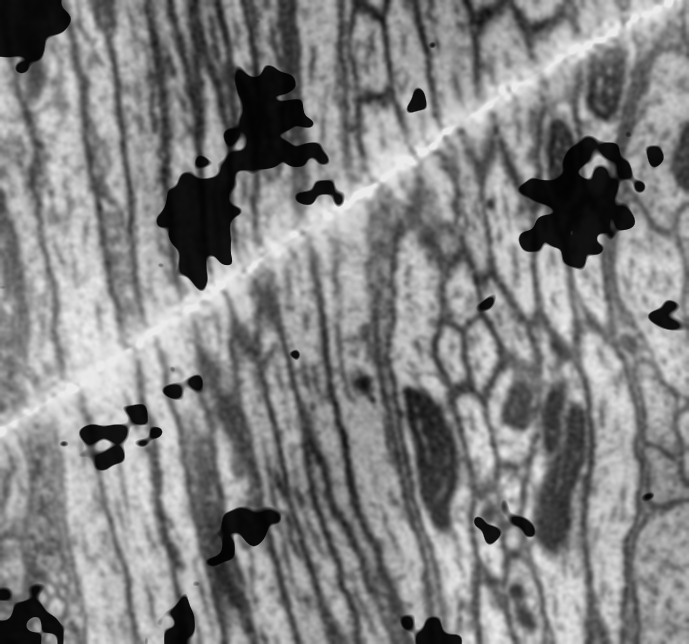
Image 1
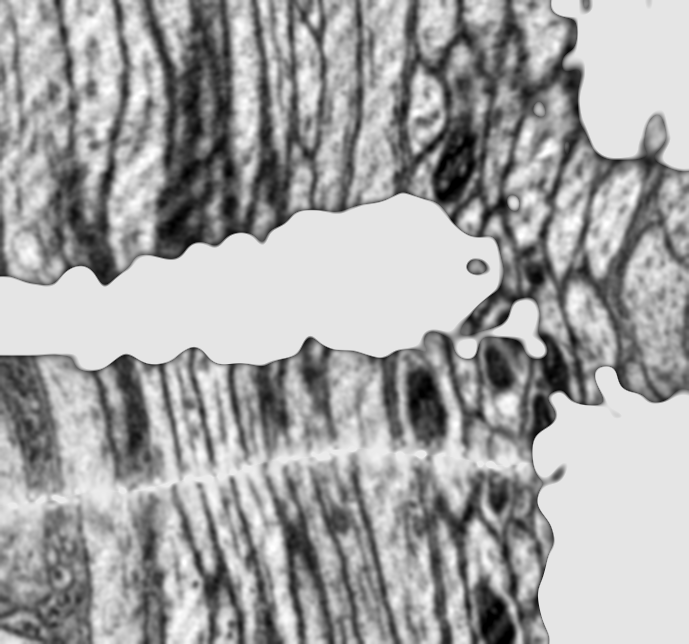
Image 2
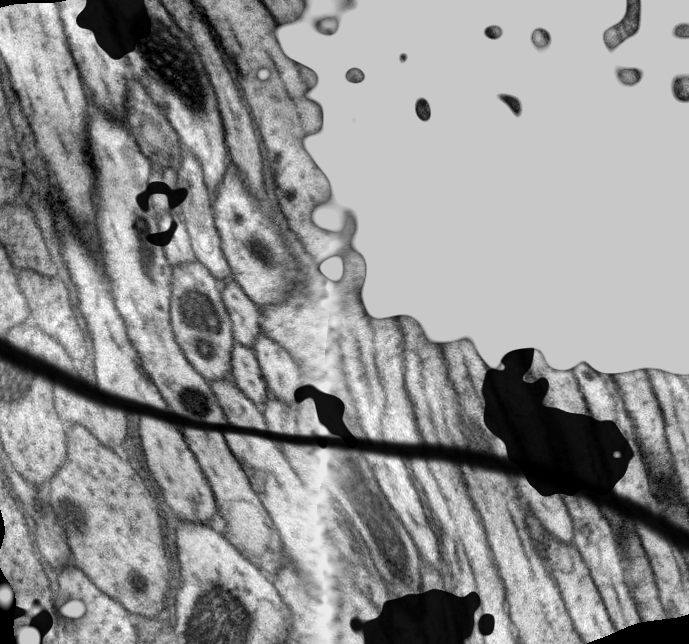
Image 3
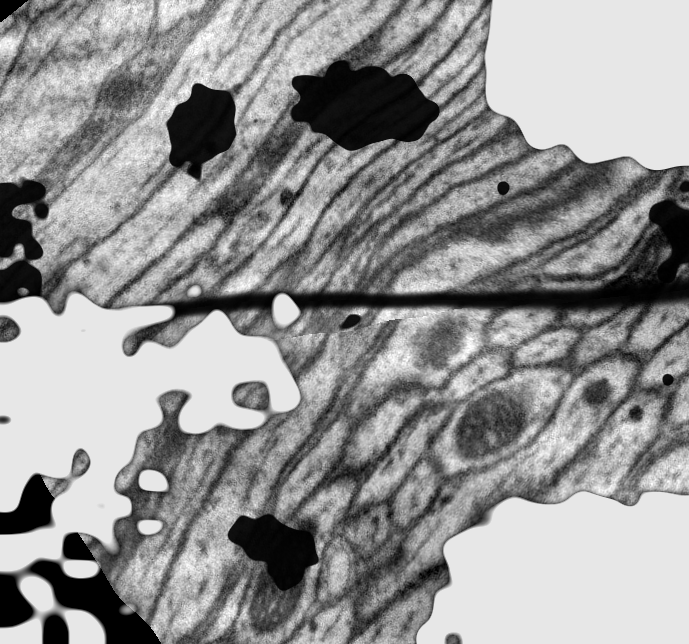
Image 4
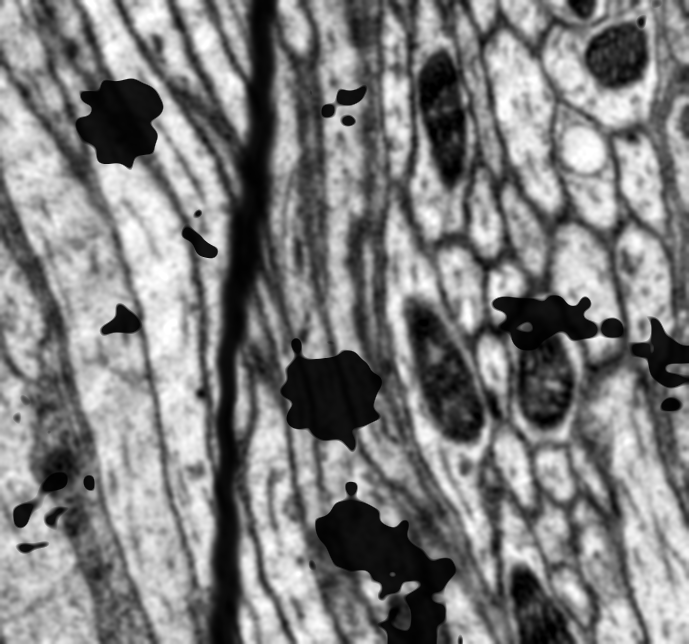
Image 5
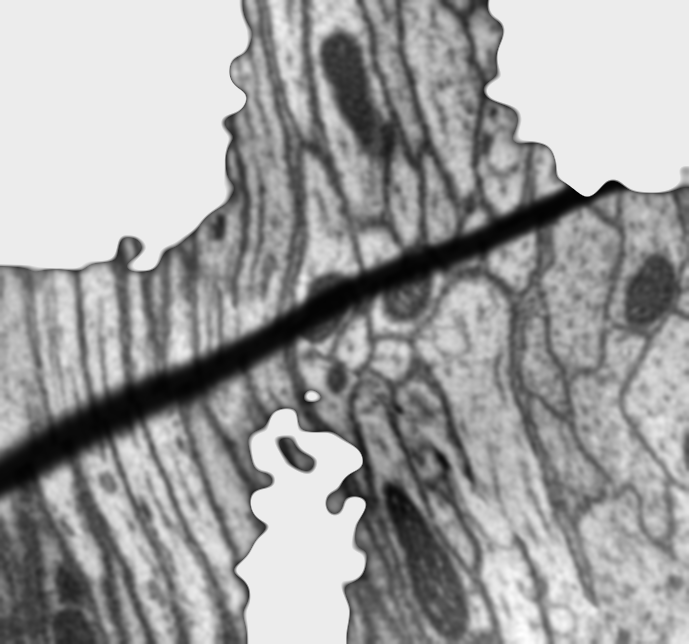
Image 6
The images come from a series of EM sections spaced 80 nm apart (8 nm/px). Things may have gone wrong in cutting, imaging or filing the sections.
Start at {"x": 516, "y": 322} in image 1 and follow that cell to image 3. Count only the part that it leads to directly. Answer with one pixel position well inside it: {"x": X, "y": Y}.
{"x": 246, "y": 416}

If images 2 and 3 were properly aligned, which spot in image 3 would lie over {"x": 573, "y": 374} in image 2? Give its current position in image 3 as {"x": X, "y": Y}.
{"x": 136, "y": 327}

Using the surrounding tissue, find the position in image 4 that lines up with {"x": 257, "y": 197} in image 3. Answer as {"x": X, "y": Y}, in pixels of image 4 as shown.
{"x": 321, "y": 453}

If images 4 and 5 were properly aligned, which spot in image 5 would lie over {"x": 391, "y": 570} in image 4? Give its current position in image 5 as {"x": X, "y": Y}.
{"x": 606, "y": 546}

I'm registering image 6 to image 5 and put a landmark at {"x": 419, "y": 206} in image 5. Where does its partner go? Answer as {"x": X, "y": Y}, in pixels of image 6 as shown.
{"x": 341, "y": 205}

